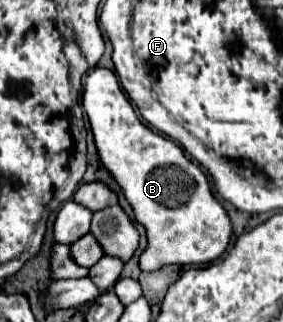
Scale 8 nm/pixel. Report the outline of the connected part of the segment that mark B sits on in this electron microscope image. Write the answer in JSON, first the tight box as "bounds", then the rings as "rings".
{"bounds":[82,69,232,271],"rings":[[[90,69],[82,105],[104,167],[124,189],[138,223],[146,227],[148,249],[140,257],[140,269],[154,271],[156,267],[172,263],[204,265],[222,257],[230,245],[232,221],[222,203],[214,197],[206,173],[186,159],[180,145],[138,121],[112,69]]]}

